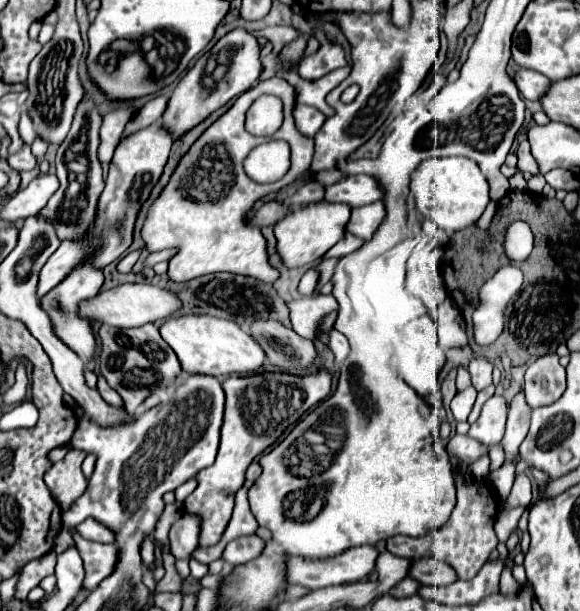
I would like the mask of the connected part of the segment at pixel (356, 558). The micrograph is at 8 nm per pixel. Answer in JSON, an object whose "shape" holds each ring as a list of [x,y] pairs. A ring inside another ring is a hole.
{"shape":[[[355,546],[329,560],[307,560],[299,556],[287,556],[285,576],[287,576],[287,584],[301,584],[309,590],[319,590],[335,584],[353,584],[369,576],[369,572],[375,568],[375,558],[377,558],[375,546]]]}

